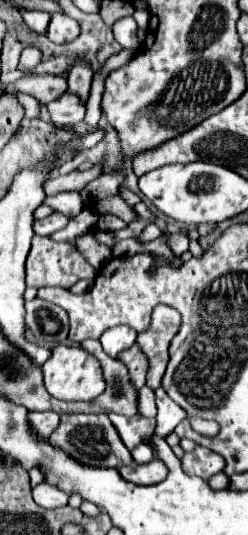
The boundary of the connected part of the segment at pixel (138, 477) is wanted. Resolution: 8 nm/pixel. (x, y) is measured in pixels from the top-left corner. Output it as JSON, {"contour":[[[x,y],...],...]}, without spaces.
{"contour":[[[153,459],[151,463],[145,463],[145,465],[121,467],[119,475],[123,479],[129,479],[129,483],[155,485],[155,483],[161,483],[167,477],[167,467],[165,467],[165,463],[161,459]]]}

